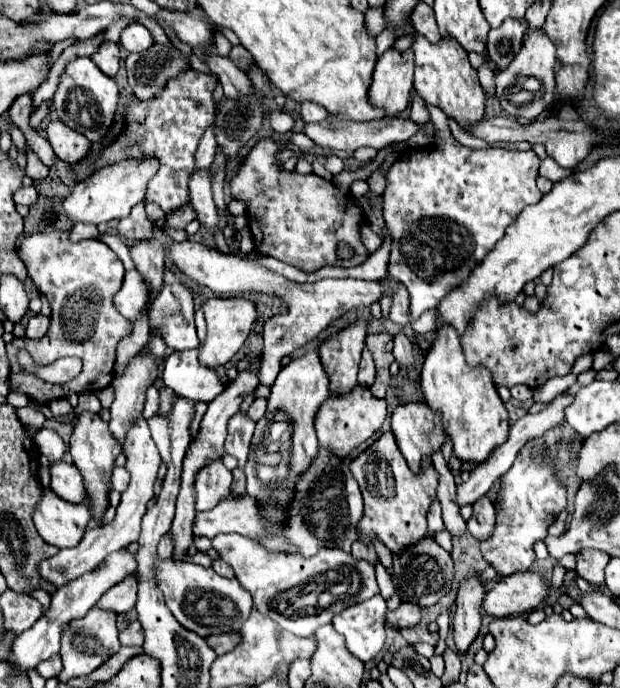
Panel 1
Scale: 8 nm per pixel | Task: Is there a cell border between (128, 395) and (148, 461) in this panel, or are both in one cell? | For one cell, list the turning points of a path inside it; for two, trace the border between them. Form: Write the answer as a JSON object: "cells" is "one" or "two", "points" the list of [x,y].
{"cells":"two","points":[[122,444],[124,443],[124,438],[127,434],[127,431],[133,426],[133,423],[140,416],[142,416]]}

